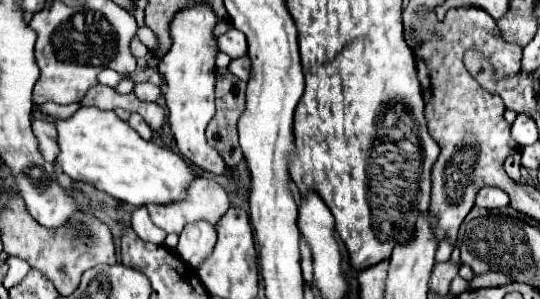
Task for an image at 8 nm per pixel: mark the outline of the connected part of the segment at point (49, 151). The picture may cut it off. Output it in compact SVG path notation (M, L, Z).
M35 118L33 120L33 132L39 138L39 146L41 146L45 160L55 162L55 156L57 156L57 130L55 130L55 126L51 122Z

